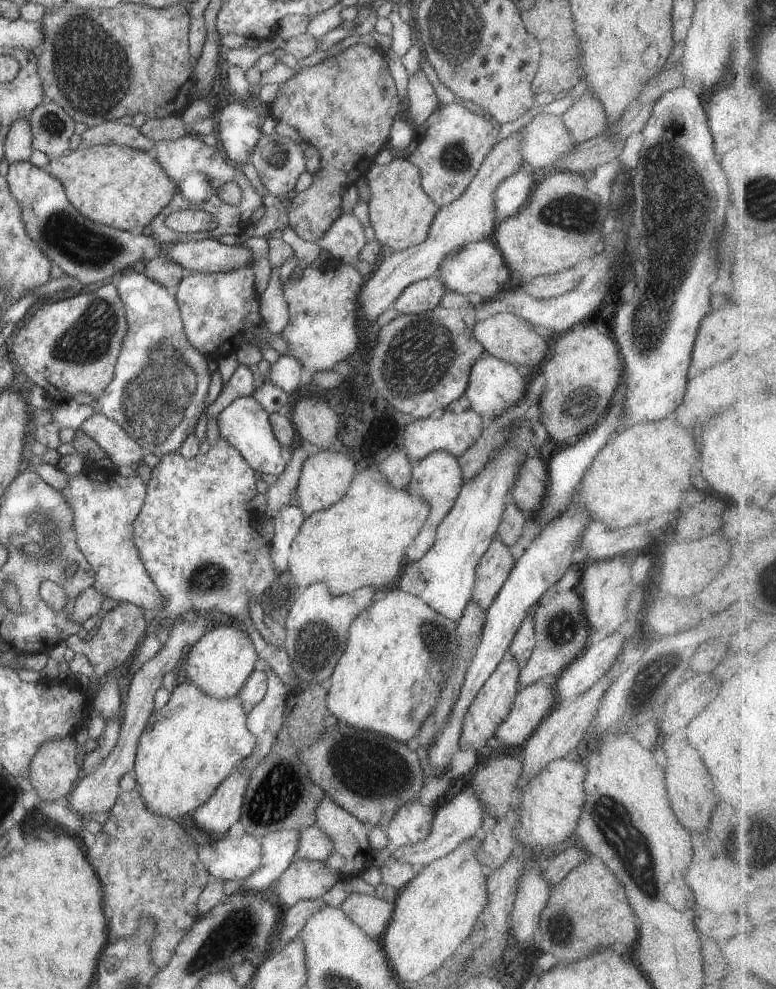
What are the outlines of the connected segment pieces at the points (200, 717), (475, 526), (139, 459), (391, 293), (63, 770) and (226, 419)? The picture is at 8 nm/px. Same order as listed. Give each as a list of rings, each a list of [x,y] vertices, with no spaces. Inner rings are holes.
[[[186,681],[183,683],[177,683],[171,692],[171,696],[167,704],[163,708],[154,711],[154,714],[150,715],[150,718],[148,718],[148,722],[146,723],[146,728],[144,728],[142,736],[138,739],[134,774],[138,786],[137,790],[143,798],[146,808],[148,808],[152,814],[158,814],[158,816],[162,815],[175,820],[180,820],[184,814],[190,815],[197,808],[206,804],[206,802],[210,800],[212,794],[216,792],[218,785],[222,784],[222,782],[224,782],[224,780],[234,772],[234,769],[236,769],[245,760],[245,758],[249,758],[252,755],[252,752],[254,752],[256,746],[258,746],[256,736],[248,730],[246,721],[247,714],[244,708],[242,708],[242,702],[238,696],[218,700],[216,698],[212,698],[212,696],[208,696],[208,694],[204,694],[204,692],[202,692],[194,682]]]
[[[525,417],[508,423],[510,430],[500,438],[484,469],[461,486],[452,510],[436,529],[436,542],[432,550],[420,560],[406,561],[397,579],[400,590],[421,598],[430,608],[456,622],[472,599],[476,567],[482,555],[492,546],[494,538],[497,538],[498,526],[507,505],[505,497],[518,480],[518,470],[522,470],[526,454],[520,450],[520,446],[532,436],[534,422]]]
[[[96,411],[80,429],[94,439],[116,468],[137,467],[143,463],[146,454],[144,448],[115,420]]]
[[[522,130],[500,140],[484,158],[480,170],[474,175],[464,192],[448,206],[438,209],[426,240],[402,251],[385,252],[377,269],[358,293],[358,310],[361,319],[376,322],[378,316],[392,307],[404,289],[415,282],[435,276],[448,254],[460,250],[466,242],[491,240],[499,220],[494,219],[494,190],[518,171],[527,168],[520,152]]]
[[[74,735],[44,742],[30,762],[28,779],[41,802],[67,799],[82,776],[76,762]]]
[[[241,396],[226,406],[217,416],[217,426],[220,437],[241,452],[254,472],[278,477],[284,472],[287,464],[282,458],[282,446],[274,436],[269,414],[253,396]]]

